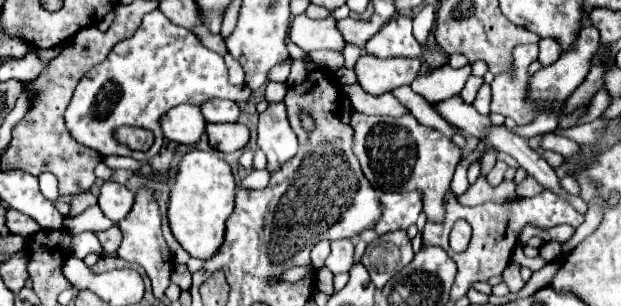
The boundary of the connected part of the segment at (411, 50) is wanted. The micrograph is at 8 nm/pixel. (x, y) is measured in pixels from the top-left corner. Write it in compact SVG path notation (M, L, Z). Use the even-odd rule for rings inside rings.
M398 16L392 18L384 28L372 36L366 44L366 52L378 58L420 58L428 64L430 70L440 68L448 62L444 52L434 52L422 46L412 36L412 18Z

